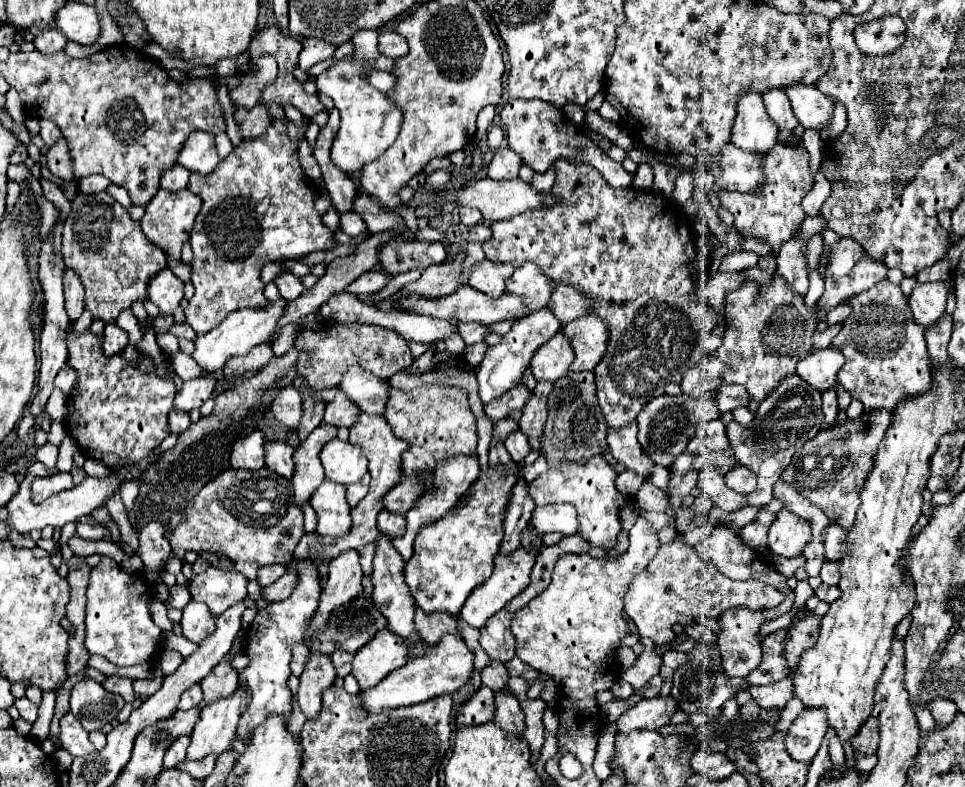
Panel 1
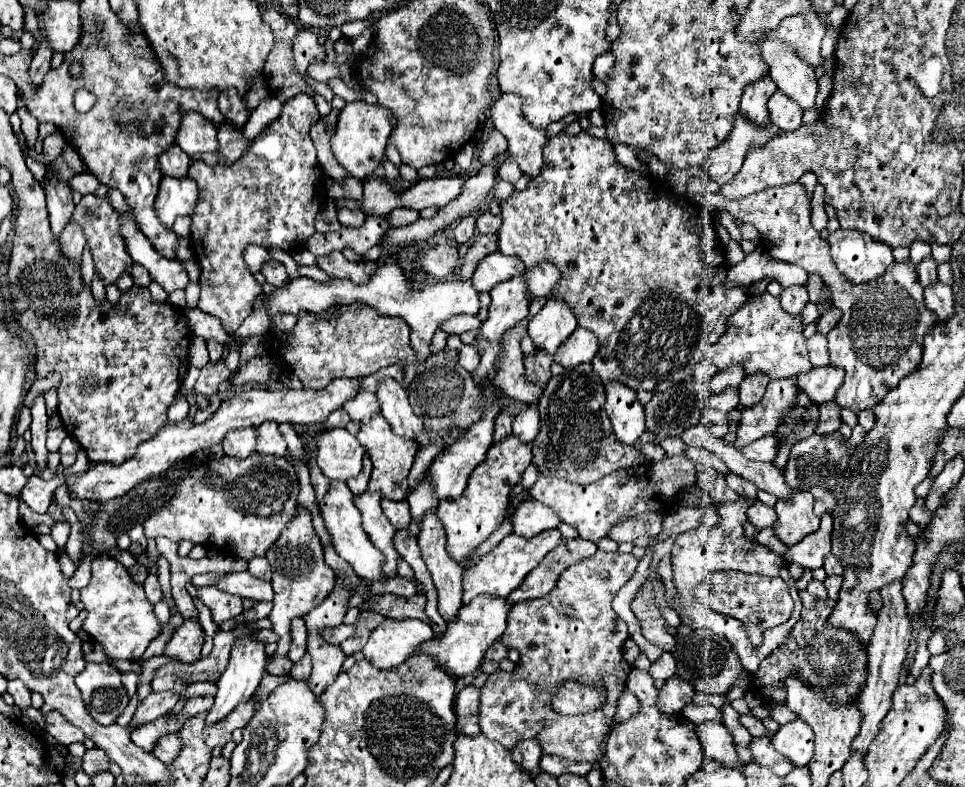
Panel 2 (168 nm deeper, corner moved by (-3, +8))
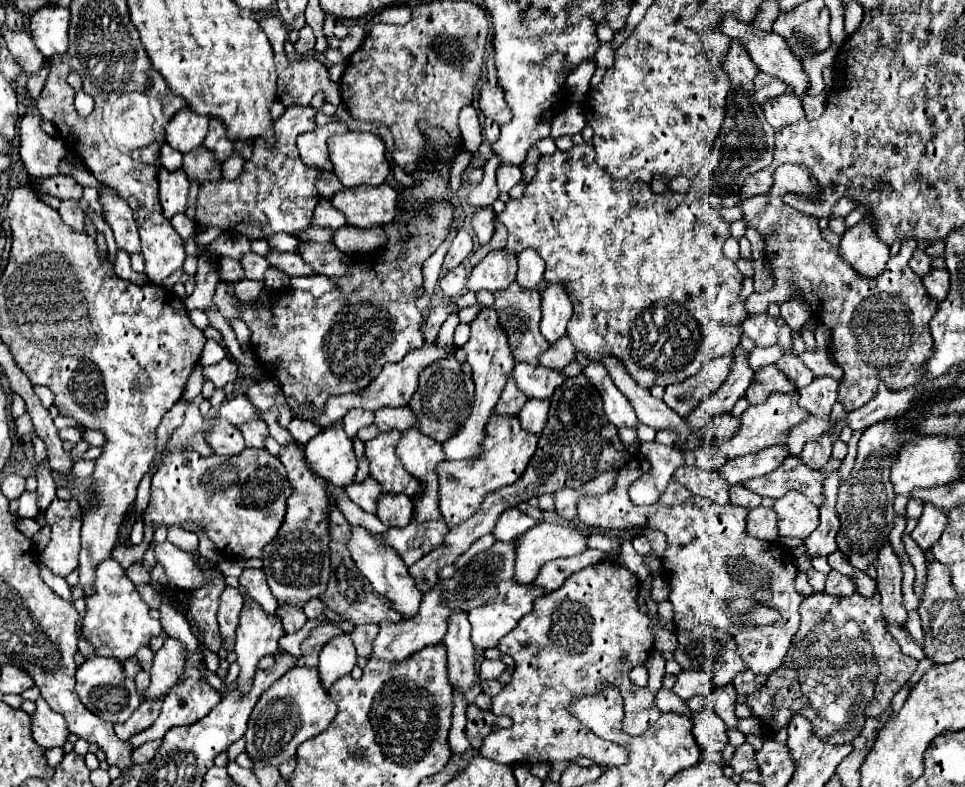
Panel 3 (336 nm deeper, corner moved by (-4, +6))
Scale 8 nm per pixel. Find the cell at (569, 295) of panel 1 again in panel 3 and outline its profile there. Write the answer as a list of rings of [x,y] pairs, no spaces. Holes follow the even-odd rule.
[[[525,249],[519,255],[519,271],[517,271],[517,281],[521,283],[521,287],[531,289],[535,287],[541,279],[543,279],[543,271],[545,271],[545,261],[537,255],[537,251],[533,249]]]

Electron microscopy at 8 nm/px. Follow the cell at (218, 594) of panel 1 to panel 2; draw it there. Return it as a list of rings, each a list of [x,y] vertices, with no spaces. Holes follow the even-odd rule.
[[[214,585],[208,587],[196,587],[198,599],[212,611],[212,619],[220,625],[244,611],[242,599],[236,595],[230,595],[226,591],[220,591]]]

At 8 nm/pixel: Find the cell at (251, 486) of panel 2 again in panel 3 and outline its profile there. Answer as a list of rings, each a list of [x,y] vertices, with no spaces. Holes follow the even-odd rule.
[[[245,447],[239,455],[227,455],[227,457],[219,457],[219,455],[203,457],[195,451],[175,449],[169,453],[169,457],[163,461],[159,469],[161,471],[157,471],[157,475],[153,475],[153,481],[151,481],[151,499],[149,499],[151,509],[147,505],[143,515],[145,523],[151,521],[155,527],[157,525],[181,527],[181,523],[185,521],[201,523],[201,527],[213,539],[213,543],[217,545],[221,553],[239,555],[243,559],[261,557],[263,547],[277,535],[283,523],[285,501],[291,493],[291,487],[285,475],[285,467],[267,449]]]

